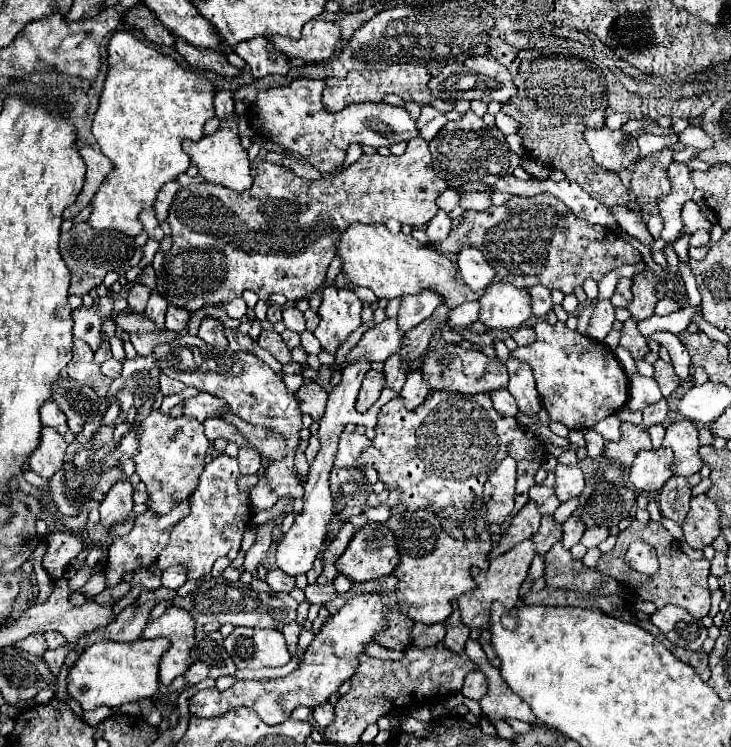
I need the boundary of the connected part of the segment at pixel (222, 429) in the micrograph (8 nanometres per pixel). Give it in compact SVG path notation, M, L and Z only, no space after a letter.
M211 417L211 419L207 419L203 425L205 425L205 433L207 433L209 441L215 441L217 437L223 437L223 439L227 439L227 441L237 443L239 447L247 447L247 445L249 445L249 443L243 439L243 435L241 435L233 425L225 423L221 417Z

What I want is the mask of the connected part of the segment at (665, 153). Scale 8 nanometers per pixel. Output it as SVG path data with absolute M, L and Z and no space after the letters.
M663 149L655 151L643 159L639 159L633 165L631 171L631 193L635 195L635 201L639 203L641 211L657 215L657 199L669 195L669 179L667 179L667 167L673 163L673 151Z

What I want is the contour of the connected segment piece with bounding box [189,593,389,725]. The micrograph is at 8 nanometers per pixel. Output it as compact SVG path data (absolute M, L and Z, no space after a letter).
M363 593L359 597L353 597L347 605L339 609L339 613L331 615L323 623L321 631L315 635L313 643L303 653L301 665L291 675L267 681L235 681L235 685L227 691L199 691L189 699L191 715L211 719L221 717L223 713L237 707L249 707L265 723L279 725L289 719L291 711L299 705L315 709L317 705L325 703L329 695L333 695L345 681L353 677L359 667L359 655L363 655L365 647L369 643L375 643L377 635L387 629L387 613L389 609L377 593Z

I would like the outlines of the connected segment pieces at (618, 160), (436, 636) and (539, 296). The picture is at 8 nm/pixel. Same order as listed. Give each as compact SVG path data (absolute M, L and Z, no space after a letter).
M587 129L583 135L585 135L585 141L589 143L589 147L593 151L595 163L601 165L603 169L619 173L619 171L631 167L633 157L639 155L633 151L633 145L627 145L623 141L619 145L607 145L607 131Z
M415 623L411 631L411 643L417 647L429 647L439 643L445 637L445 625L435 623L435 625L425 625L425 623Z
M535 285L535 287L529 287L529 295L533 297L533 315L543 317L549 311L553 311L551 289L547 289L545 285Z

